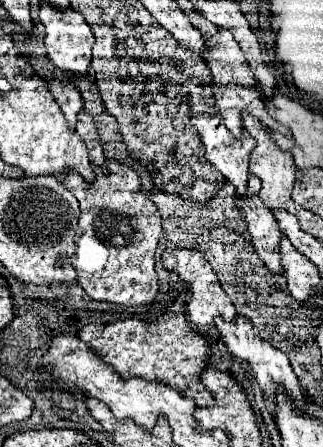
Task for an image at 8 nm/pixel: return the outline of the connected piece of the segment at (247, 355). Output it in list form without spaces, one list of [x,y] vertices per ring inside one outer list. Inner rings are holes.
[[[235,318],[233,324],[227,324],[225,320],[215,320],[215,326],[217,326],[219,334],[221,334],[221,340],[223,340],[223,336],[225,336],[225,346],[227,346],[227,350],[229,350],[233,356],[245,360],[247,366],[253,370],[253,376],[255,376],[255,380],[259,382],[259,386],[261,386],[261,390],[263,390],[263,394],[265,394],[265,400],[269,402],[269,406],[271,406],[273,410],[275,410],[275,406],[277,406],[275,396],[277,396],[277,390],[279,390],[279,388],[285,388],[285,390],[287,390],[287,396],[291,396],[295,408],[299,408],[299,410],[303,410],[303,412],[307,410],[305,392],[303,392],[303,388],[301,388],[297,376],[293,374],[293,368],[291,368],[291,364],[289,364],[287,354],[283,354],[281,350],[277,350],[277,348],[273,348],[269,342],[265,342],[265,340],[255,332],[255,328],[251,326],[251,322],[245,320],[245,318]]]

